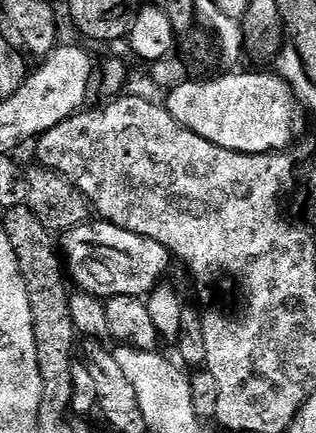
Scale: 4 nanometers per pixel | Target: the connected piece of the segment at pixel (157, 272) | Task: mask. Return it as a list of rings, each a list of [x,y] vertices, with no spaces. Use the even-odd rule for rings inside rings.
[[[89,222],[63,233],[62,260],[71,283],[79,291],[101,298],[144,298],[167,277],[164,275],[168,272],[170,254],[158,242],[130,234],[130,230],[122,230],[107,222]]]

